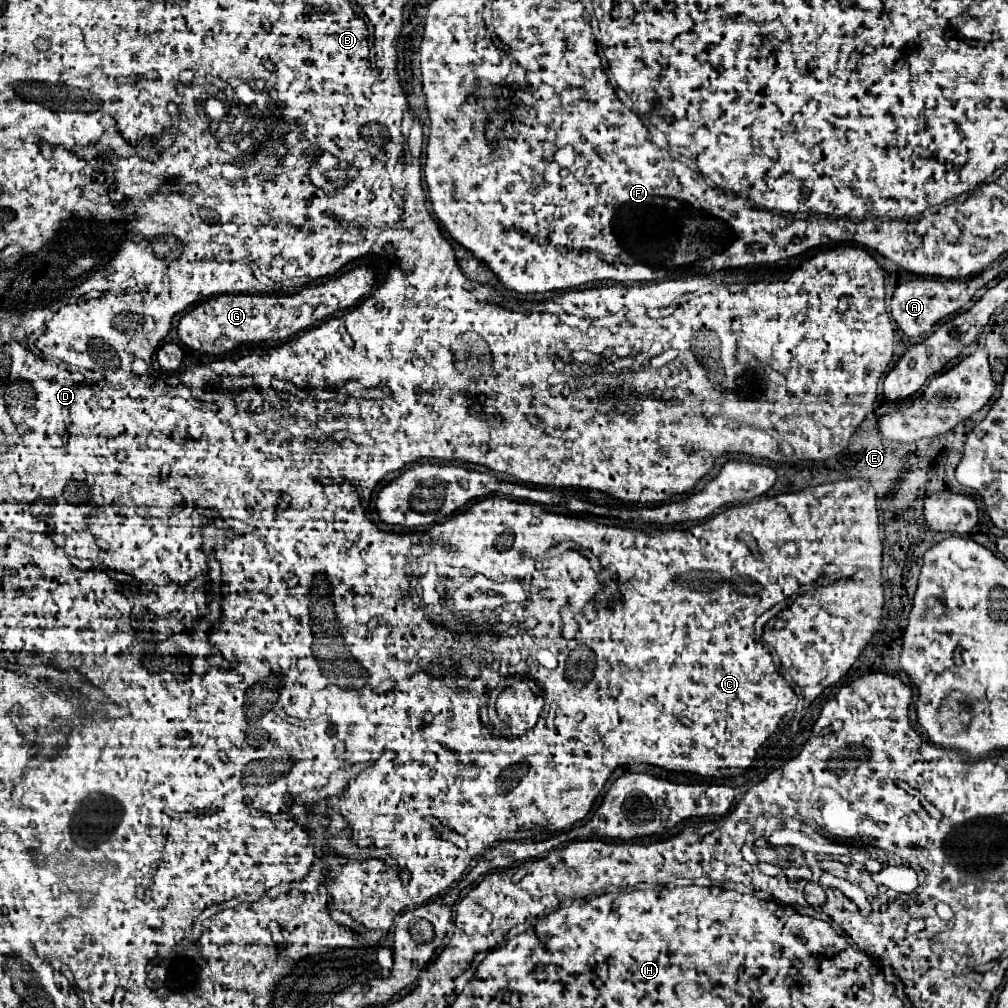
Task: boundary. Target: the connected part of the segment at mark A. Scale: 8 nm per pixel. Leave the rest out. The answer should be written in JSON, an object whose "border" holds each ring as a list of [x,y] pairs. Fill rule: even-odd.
{"border":[[[993,267],[993,269],[985,269],[983,273],[979,273],[973,279],[967,279],[967,281],[939,281],[939,279],[913,279],[913,281],[907,281],[907,283],[899,285],[895,289],[893,297],[891,297],[891,303],[889,303],[891,315],[893,315],[893,319],[897,321],[899,329],[905,335],[921,337],[921,335],[929,333],[933,329],[933,325],[939,323],[943,317],[961,311],[981,287],[985,287],[989,281],[997,279],[999,275],[1001,275],[999,267]]]}

